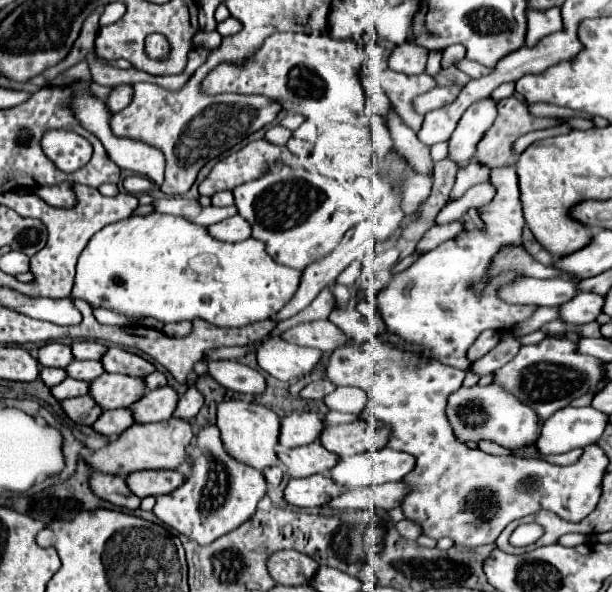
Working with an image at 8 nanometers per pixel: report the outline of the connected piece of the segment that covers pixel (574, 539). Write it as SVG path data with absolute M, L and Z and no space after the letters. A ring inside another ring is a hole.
M565 533L559 537L559 543L565 545L565 547L575 547L575 545L581 545L589 539L589 535L581 535L581 533Z

